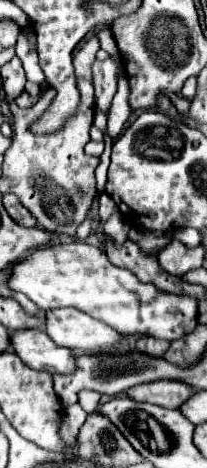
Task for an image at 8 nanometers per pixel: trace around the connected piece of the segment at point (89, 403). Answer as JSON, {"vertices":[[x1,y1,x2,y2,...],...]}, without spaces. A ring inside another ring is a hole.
{"vertices":[[81,391,81,393,79,393,79,401,77,401,77,403,79,403,87,413,91,413,91,411,95,411,95,409,97,409,99,399,101,399,101,395,99,395,99,393,95,393,95,391]]}

